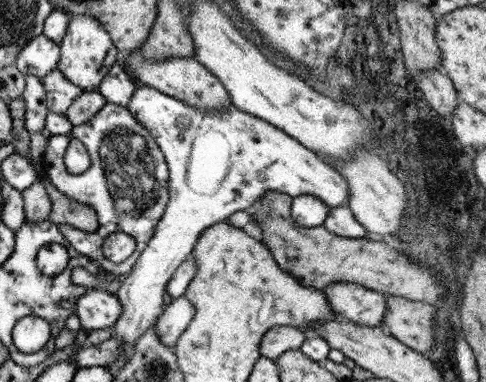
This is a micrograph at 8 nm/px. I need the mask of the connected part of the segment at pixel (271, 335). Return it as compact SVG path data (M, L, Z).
M291 326L272 327L262 336L260 356L275 361L287 350L299 349L305 338L305 333L300 329Z

